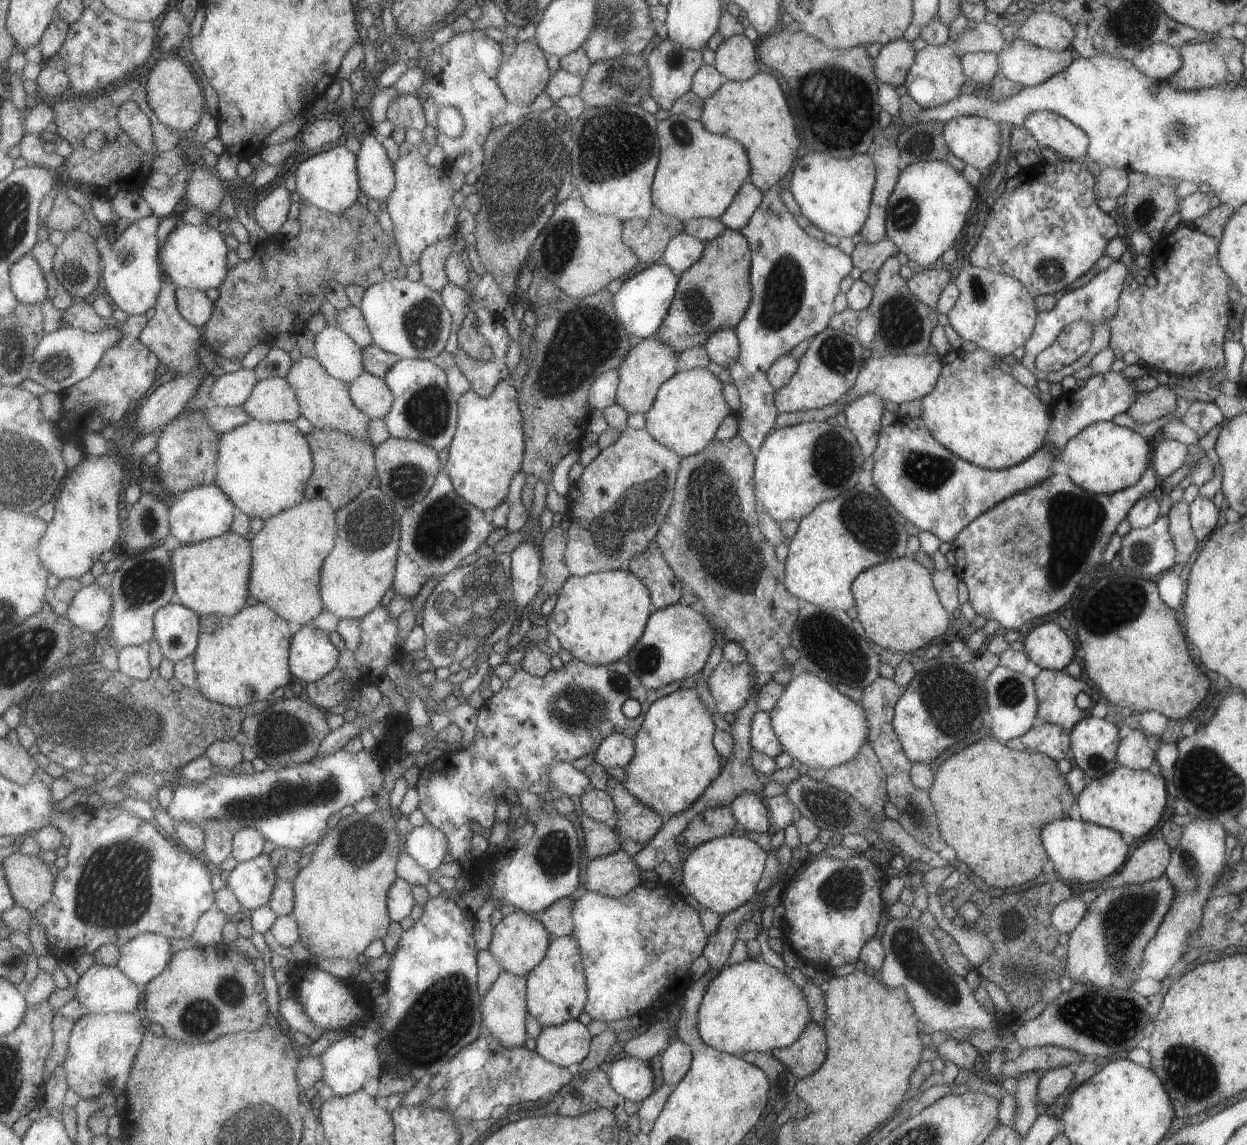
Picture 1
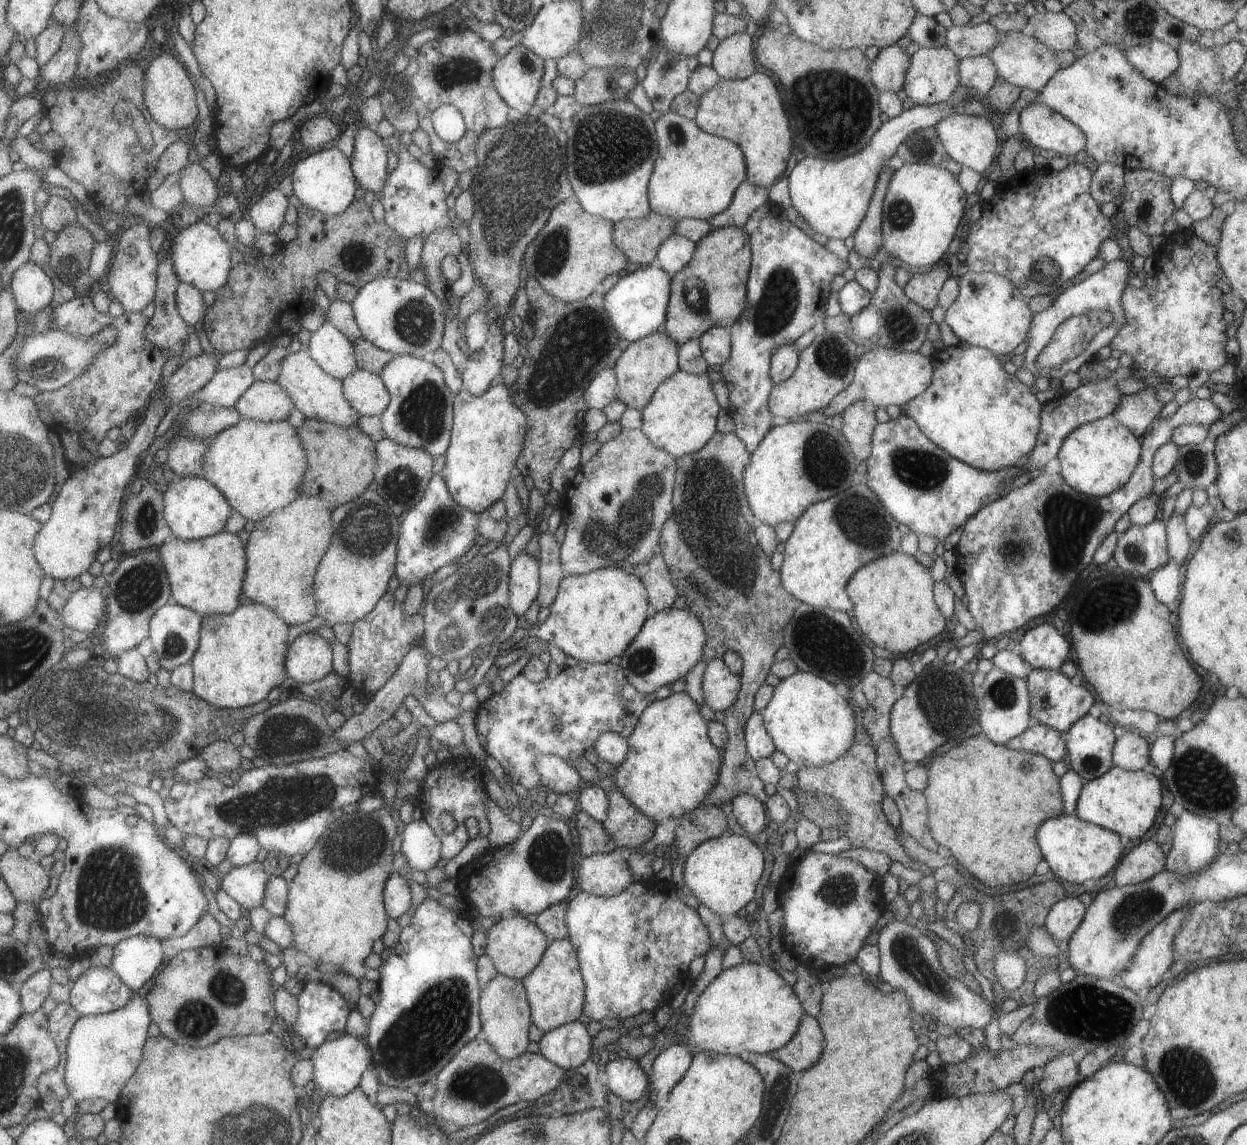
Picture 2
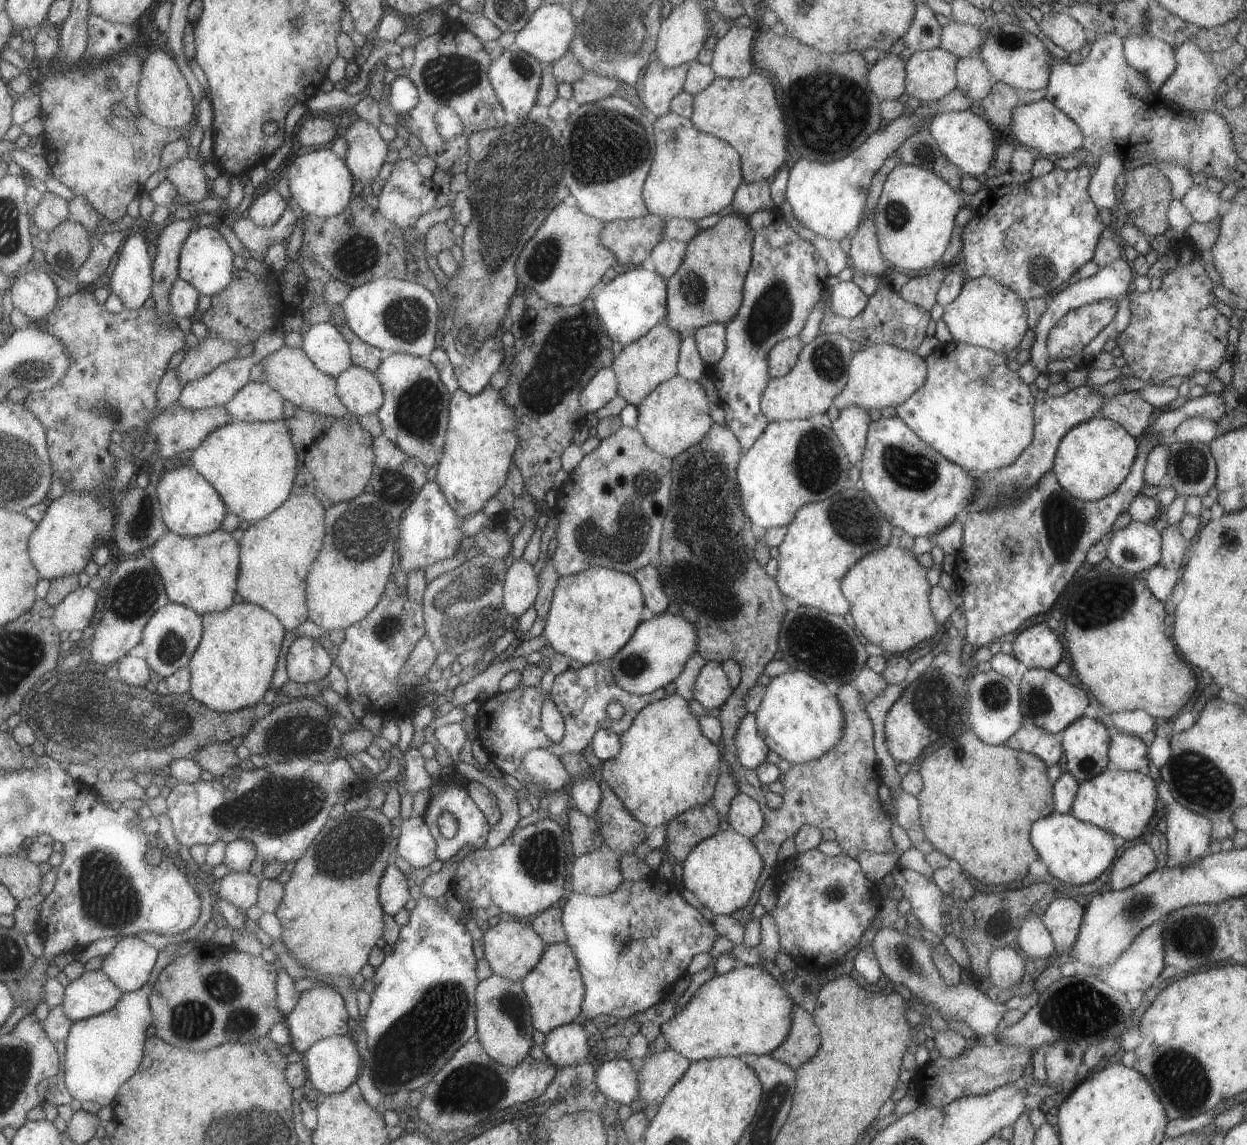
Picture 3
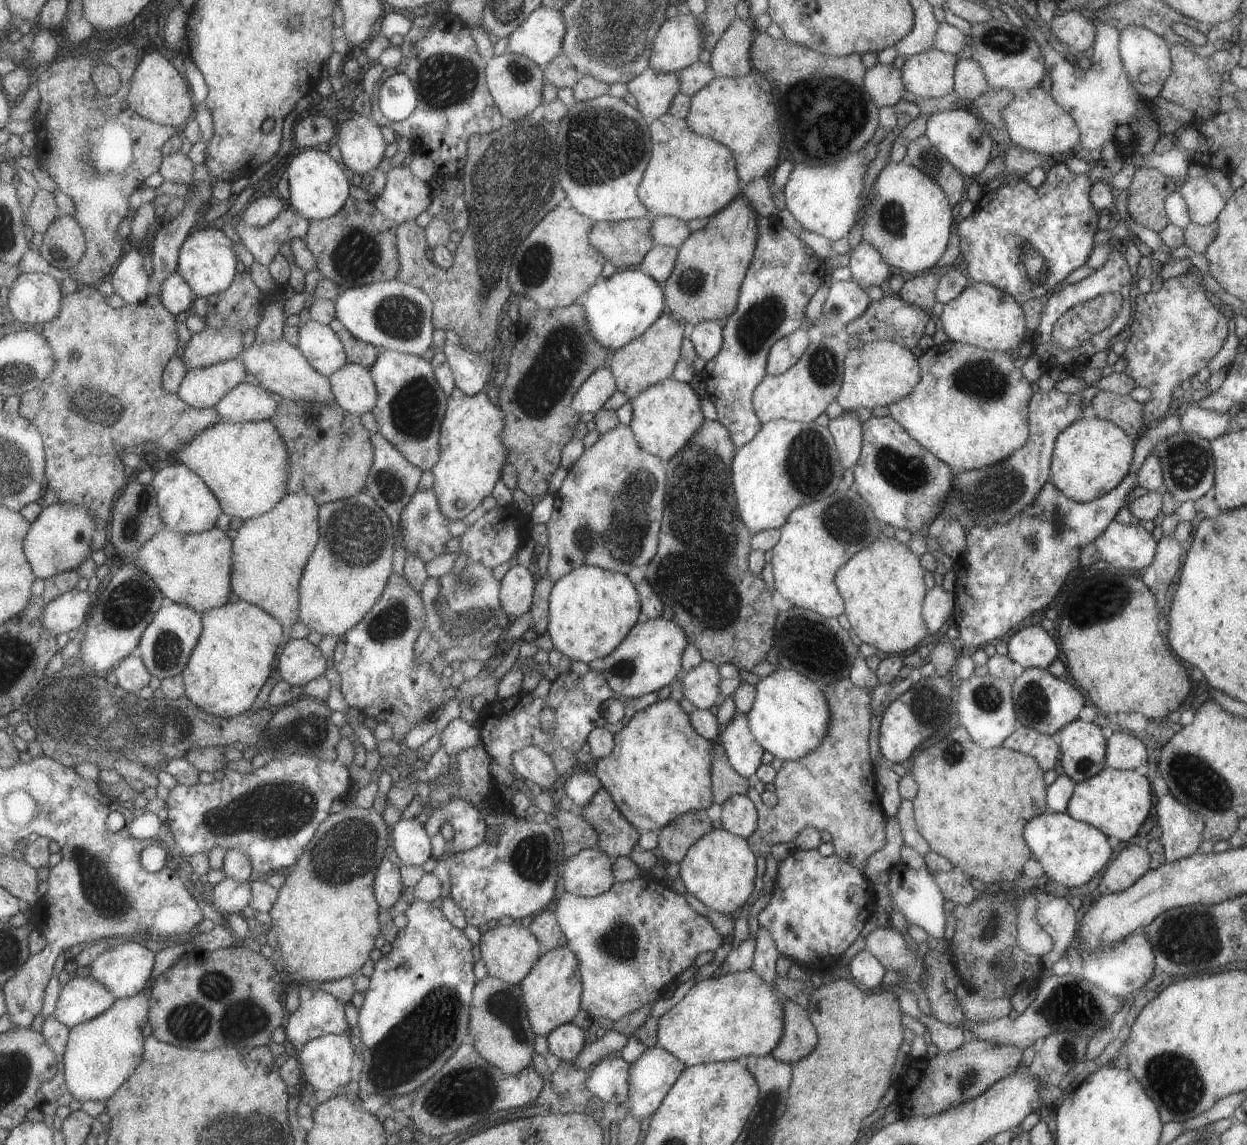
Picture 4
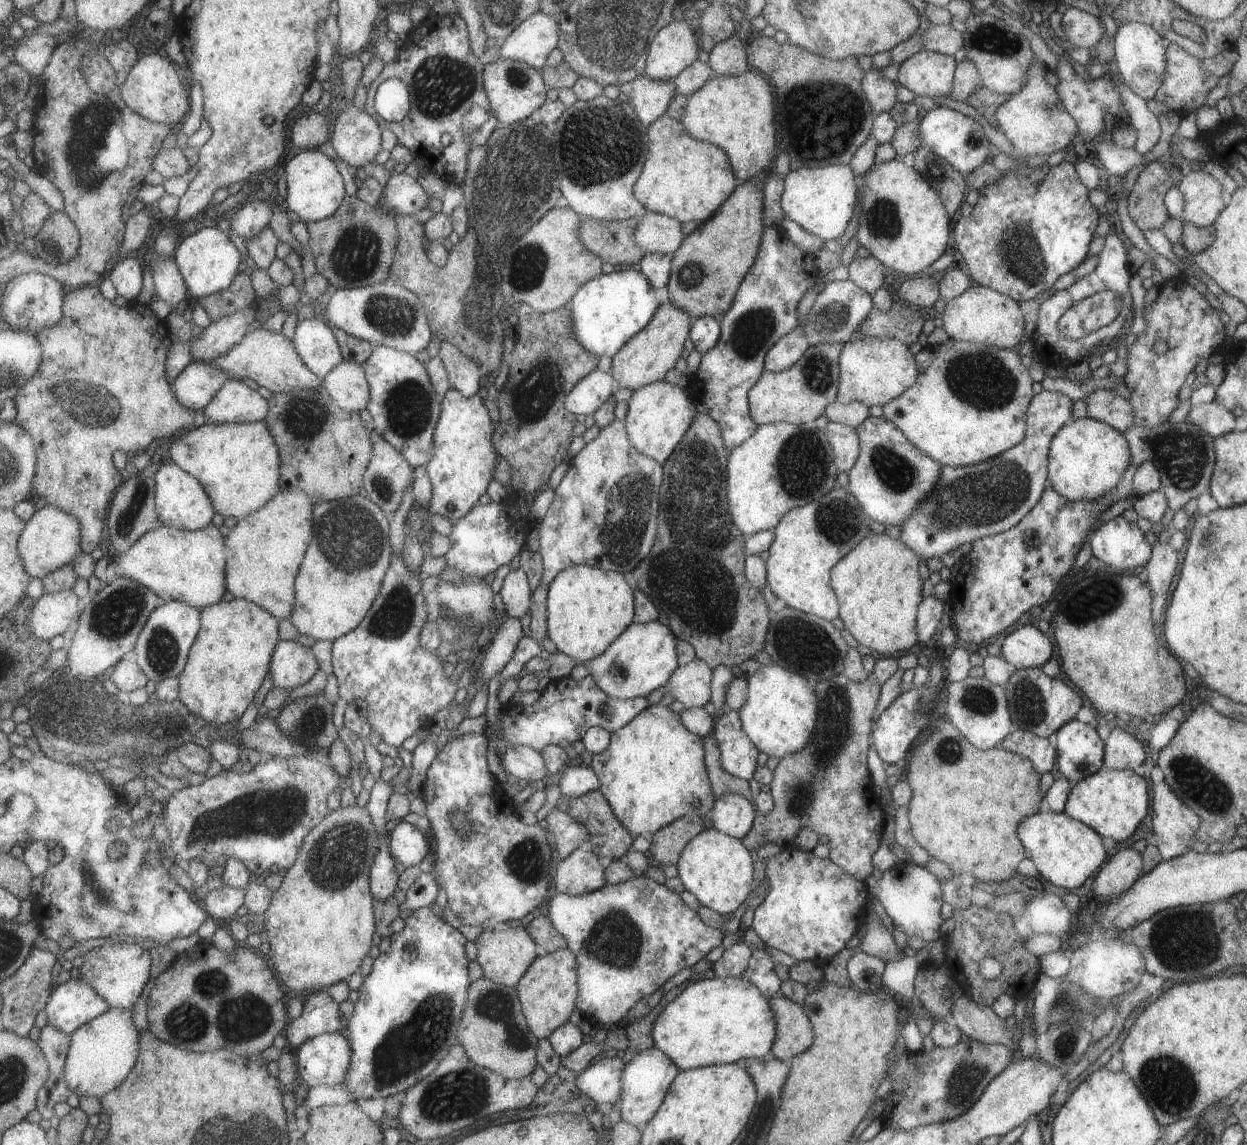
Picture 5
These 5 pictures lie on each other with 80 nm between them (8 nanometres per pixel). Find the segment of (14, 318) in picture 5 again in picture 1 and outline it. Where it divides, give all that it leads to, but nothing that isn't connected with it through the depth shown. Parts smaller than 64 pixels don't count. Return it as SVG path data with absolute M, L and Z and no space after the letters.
M33 254L23 256L17 264L11 266L11 285L21 304L41 304L49 298L45 274Z

